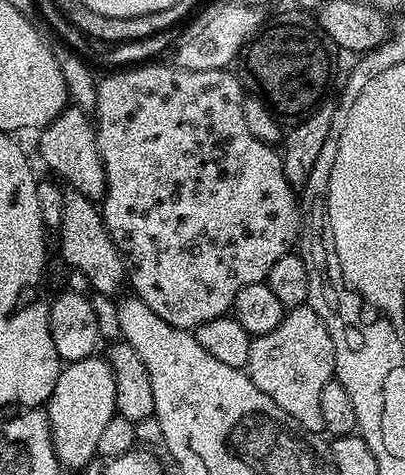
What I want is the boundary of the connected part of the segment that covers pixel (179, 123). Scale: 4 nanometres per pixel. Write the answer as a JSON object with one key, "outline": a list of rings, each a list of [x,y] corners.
{"outline":[[[138,64],[133,68],[118,68],[110,72],[107,78],[98,78],[96,104],[92,114],[96,119],[98,147],[106,173],[106,195],[100,200],[100,209],[104,224],[116,248],[122,253],[122,261],[128,271],[128,282],[129,285],[134,285],[133,293],[136,297],[144,300],[144,304],[148,304],[148,308],[152,308],[152,312],[156,312],[160,320],[168,320],[168,324],[181,330],[193,331],[208,320],[229,315],[240,288],[266,281],[272,264],[276,264],[280,256],[295,249],[302,232],[303,211],[300,209],[299,195],[298,198],[294,195],[297,194],[295,187],[284,176],[281,153],[271,143],[256,140],[256,136],[248,132],[248,124],[244,121],[244,86],[235,75],[235,79],[230,75],[229,69],[196,72],[183,70],[177,64],[154,65]]]}

